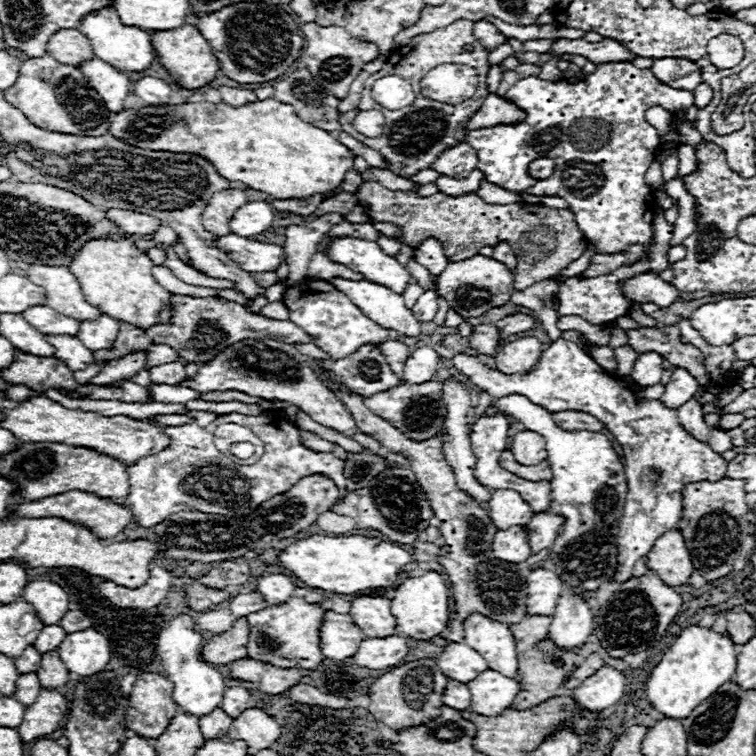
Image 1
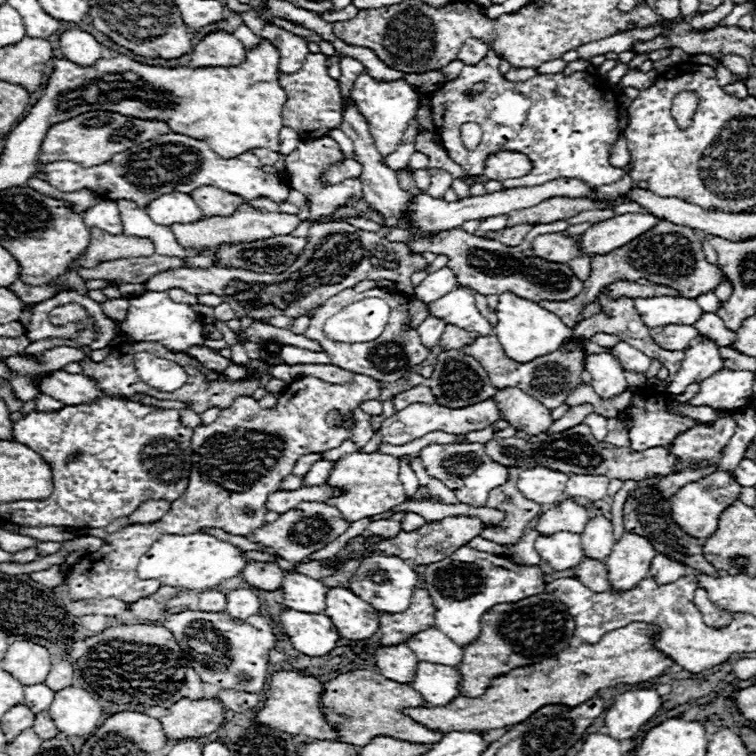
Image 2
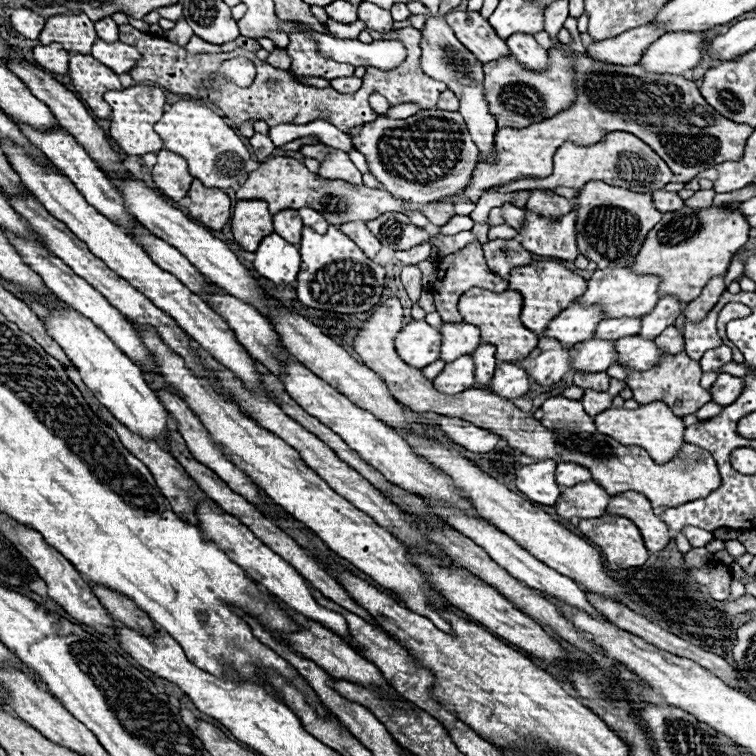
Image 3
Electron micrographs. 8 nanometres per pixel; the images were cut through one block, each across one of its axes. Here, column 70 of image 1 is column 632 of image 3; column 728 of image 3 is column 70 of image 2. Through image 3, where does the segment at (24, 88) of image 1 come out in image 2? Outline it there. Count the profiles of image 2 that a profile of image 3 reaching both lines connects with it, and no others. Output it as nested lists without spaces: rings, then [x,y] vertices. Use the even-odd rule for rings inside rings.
[[[86,112],[82,116],[76,116],[74,120],[66,120],[62,124],[54,124],[40,150],[40,164],[46,164],[48,160],[70,160],[80,166],[98,166],[104,162],[110,162],[114,154],[124,152],[136,144],[148,142],[160,134],[168,134],[170,128],[162,120],[140,120],[132,116],[122,116],[118,112]]]

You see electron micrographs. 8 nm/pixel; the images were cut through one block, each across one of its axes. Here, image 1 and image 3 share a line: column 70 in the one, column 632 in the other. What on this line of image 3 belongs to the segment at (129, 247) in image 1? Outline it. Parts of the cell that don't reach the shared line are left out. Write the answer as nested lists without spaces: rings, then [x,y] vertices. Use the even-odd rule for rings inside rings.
[[[684,206],[680,212],[666,212],[662,216],[662,220],[648,232],[628,268],[640,276],[658,276],[662,280],[658,286],[660,296],[674,296],[680,302],[692,302],[700,296],[712,276],[726,274],[732,256],[748,242],[748,230],[748,222],[736,210],[692,210]]]

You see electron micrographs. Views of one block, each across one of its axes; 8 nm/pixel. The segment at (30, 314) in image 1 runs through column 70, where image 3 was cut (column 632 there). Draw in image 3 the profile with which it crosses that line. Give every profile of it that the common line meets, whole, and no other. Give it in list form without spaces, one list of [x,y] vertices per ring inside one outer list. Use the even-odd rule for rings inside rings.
[[[606,318],[596,326],[594,338],[598,340],[618,340],[620,336],[632,336],[640,330],[638,318]]]

